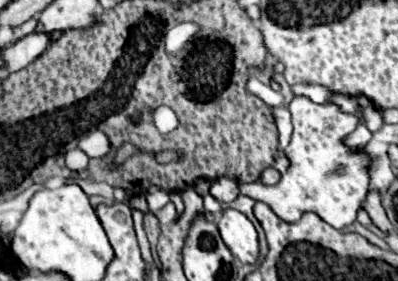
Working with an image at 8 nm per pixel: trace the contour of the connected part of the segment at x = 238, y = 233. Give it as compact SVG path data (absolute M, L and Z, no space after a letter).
M226 208L220 214L218 230L230 252L244 264L254 264L258 258L258 234L252 222L238 210Z

